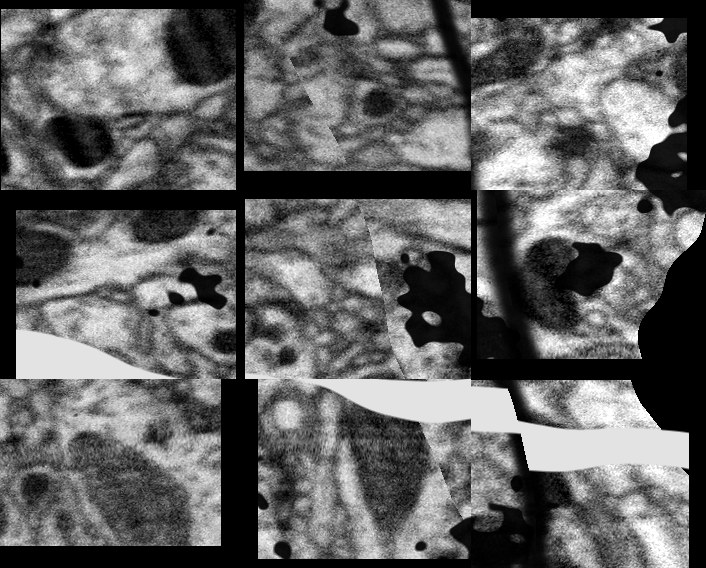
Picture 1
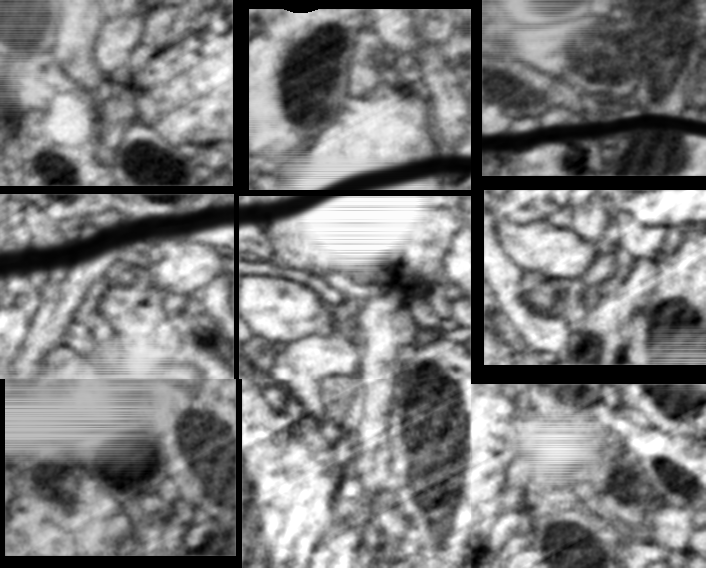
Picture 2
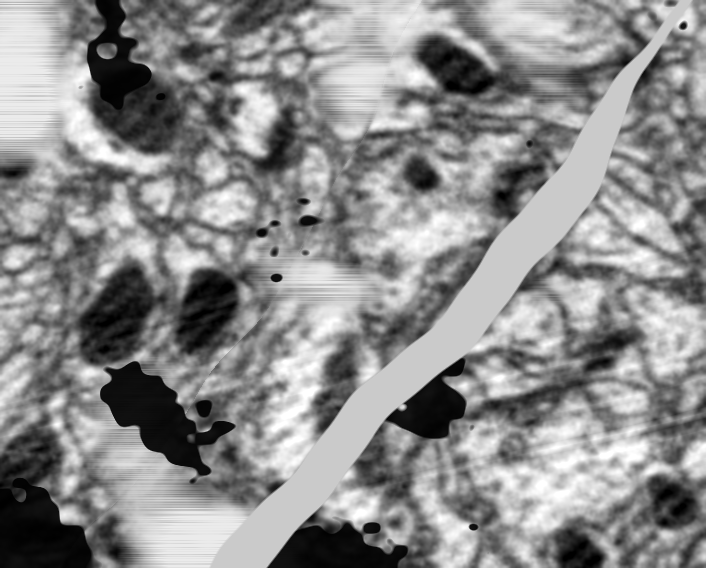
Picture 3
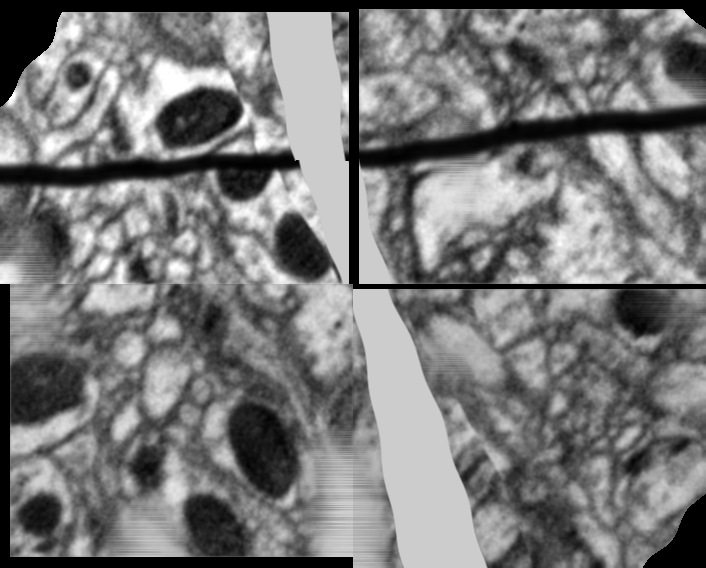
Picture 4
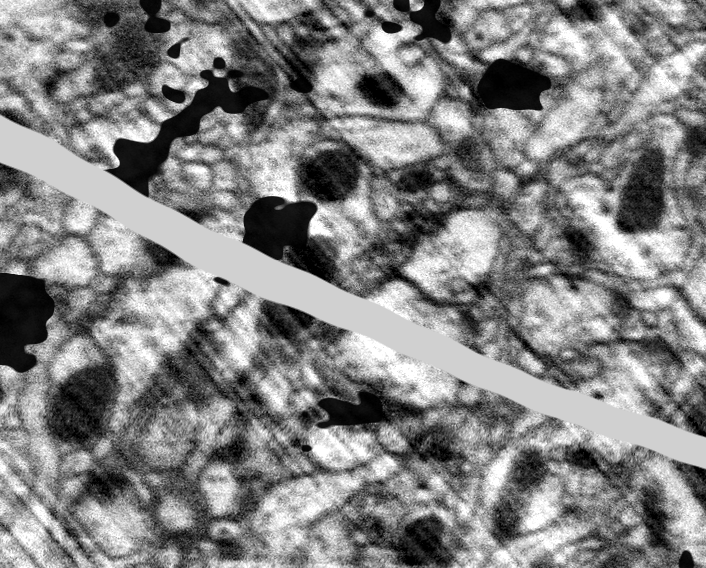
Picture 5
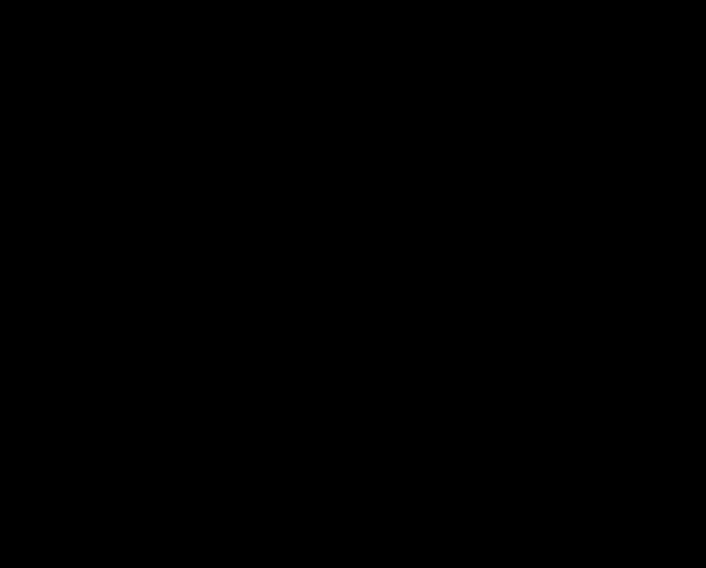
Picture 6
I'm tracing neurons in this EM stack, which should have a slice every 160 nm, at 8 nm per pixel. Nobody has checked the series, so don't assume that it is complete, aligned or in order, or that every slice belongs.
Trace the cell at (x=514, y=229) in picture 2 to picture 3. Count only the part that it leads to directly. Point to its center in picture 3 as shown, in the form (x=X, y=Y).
(x=233, y=208)

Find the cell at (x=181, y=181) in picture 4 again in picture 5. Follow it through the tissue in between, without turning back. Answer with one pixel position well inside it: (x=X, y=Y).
(x=386, y=145)

